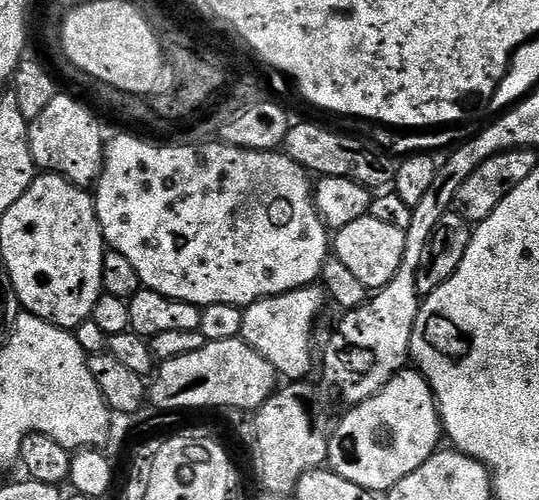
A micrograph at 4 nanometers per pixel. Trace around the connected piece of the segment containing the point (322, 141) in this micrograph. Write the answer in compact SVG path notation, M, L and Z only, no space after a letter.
M294 121L285 137L283 150L314 175L350 178L370 188L392 187L397 175L397 162L391 157L388 149L380 150L375 143L368 142L365 138L356 138L353 134L340 134L339 131L328 130L317 122Z

